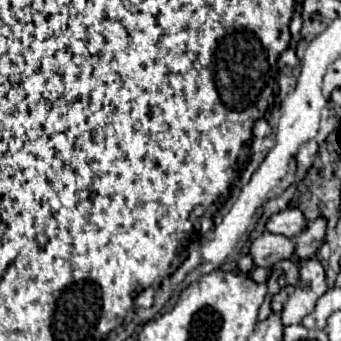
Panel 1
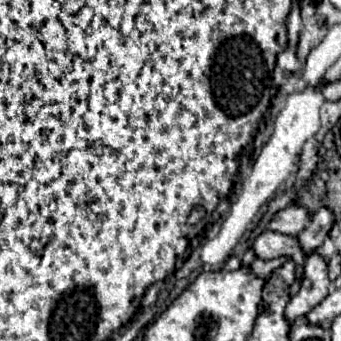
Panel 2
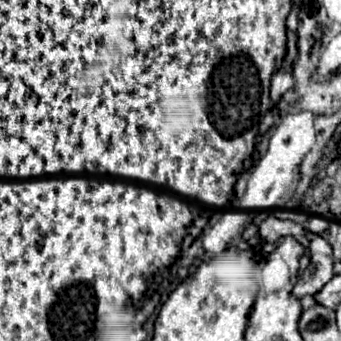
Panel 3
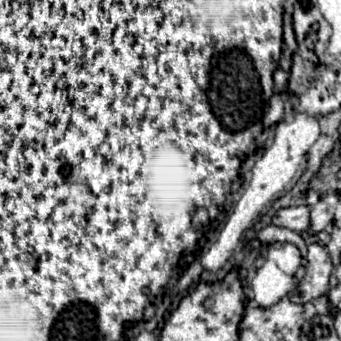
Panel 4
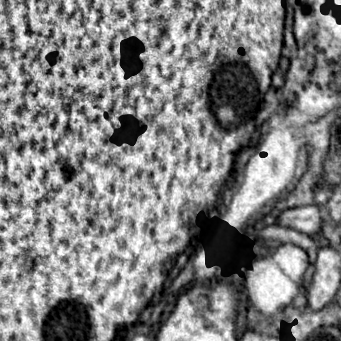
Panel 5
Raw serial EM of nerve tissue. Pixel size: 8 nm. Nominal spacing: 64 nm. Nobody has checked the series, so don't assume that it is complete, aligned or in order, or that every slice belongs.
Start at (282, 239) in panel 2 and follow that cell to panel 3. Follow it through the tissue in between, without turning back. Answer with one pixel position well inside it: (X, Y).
(272, 229)

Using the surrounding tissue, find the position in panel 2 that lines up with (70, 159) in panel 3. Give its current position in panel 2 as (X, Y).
(72, 144)

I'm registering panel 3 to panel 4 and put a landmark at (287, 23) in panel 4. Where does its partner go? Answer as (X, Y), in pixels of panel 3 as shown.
(290, 32)

